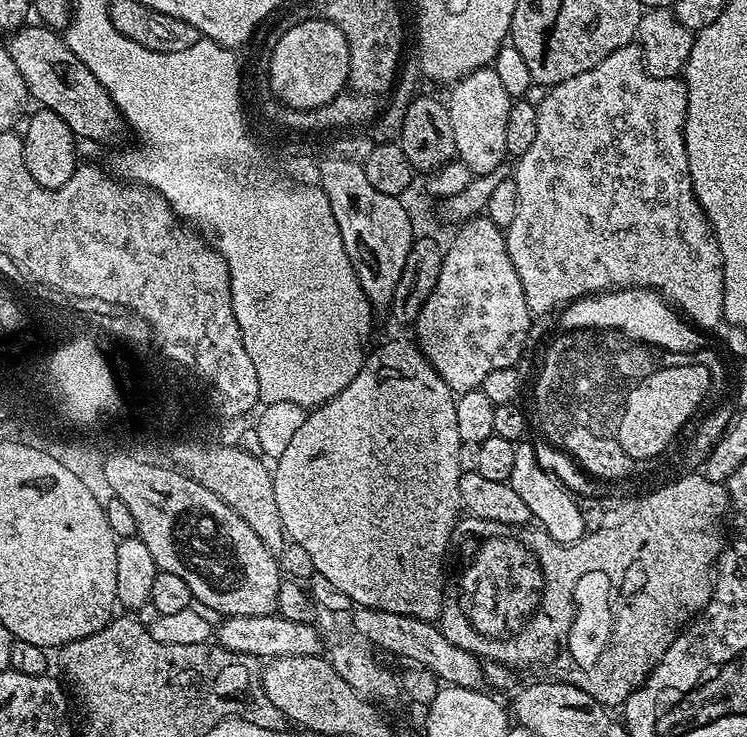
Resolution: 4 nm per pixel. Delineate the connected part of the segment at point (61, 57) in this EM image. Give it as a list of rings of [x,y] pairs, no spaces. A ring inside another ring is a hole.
[[[36,22],[32,23],[17,28],[6,41],[10,59],[22,74],[29,97],[39,107],[49,108],[54,114],[58,114],[58,118],[62,118],[62,122],[70,126],[73,136],[81,141],[93,140],[96,144],[114,143],[126,132],[126,125],[124,115],[110,98],[106,86],[102,86],[102,82],[98,82],[98,78],[94,78],[94,74],[90,74],[90,70],[82,66],[82,58],[78,58],[70,50],[59,31]]]

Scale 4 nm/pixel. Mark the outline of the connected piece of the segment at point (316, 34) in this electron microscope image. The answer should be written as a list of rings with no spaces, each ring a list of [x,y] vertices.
[[[302,20],[283,30],[268,60],[268,84],[276,100],[286,107],[307,110],[330,102],[345,91],[350,54],[338,26],[325,20]]]

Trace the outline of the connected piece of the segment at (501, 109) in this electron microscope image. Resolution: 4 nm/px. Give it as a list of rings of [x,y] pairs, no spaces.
[[[495,67],[479,68],[451,85],[452,93],[446,97],[450,127],[454,132],[455,155],[473,176],[490,174],[494,166],[505,163],[506,118],[510,114],[513,96],[506,94]]]

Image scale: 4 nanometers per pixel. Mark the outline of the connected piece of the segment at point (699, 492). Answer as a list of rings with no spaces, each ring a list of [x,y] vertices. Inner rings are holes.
[[[702,474],[696,476],[680,476],[673,484],[664,484],[656,488],[632,513],[625,515],[613,528],[603,528],[597,532],[588,532],[578,542],[563,544],[550,538],[542,530],[531,530],[528,534],[517,536],[497,536],[492,534],[486,546],[478,550],[478,558],[470,560],[463,576],[456,580],[456,585],[447,589],[444,598],[444,608],[440,612],[438,627],[440,632],[454,646],[461,650],[468,650],[470,654],[479,656],[481,661],[494,664],[507,664],[513,670],[520,668],[540,668],[544,665],[549,677],[555,678],[559,683],[578,686],[578,690],[586,690],[590,698],[605,706],[623,706],[634,694],[636,688],[644,685],[644,679],[652,673],[662,662],[666,650],[676,641],[681,631],[703,612],[704,607],[712,597],[712,585],[716,562],[726,547],[726,528],[724,532],[724,515],[730,512],[727,487],[718,482],[710,482]]]

